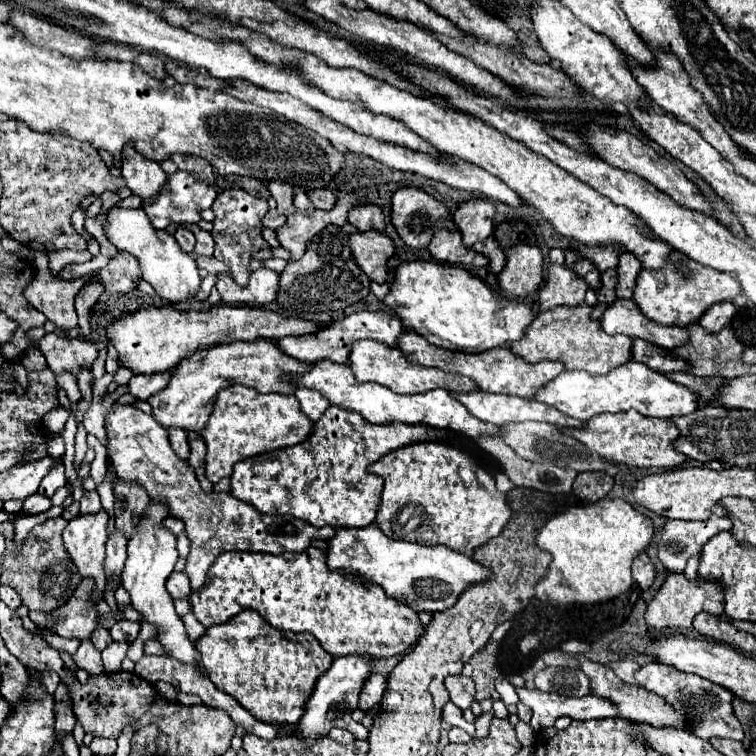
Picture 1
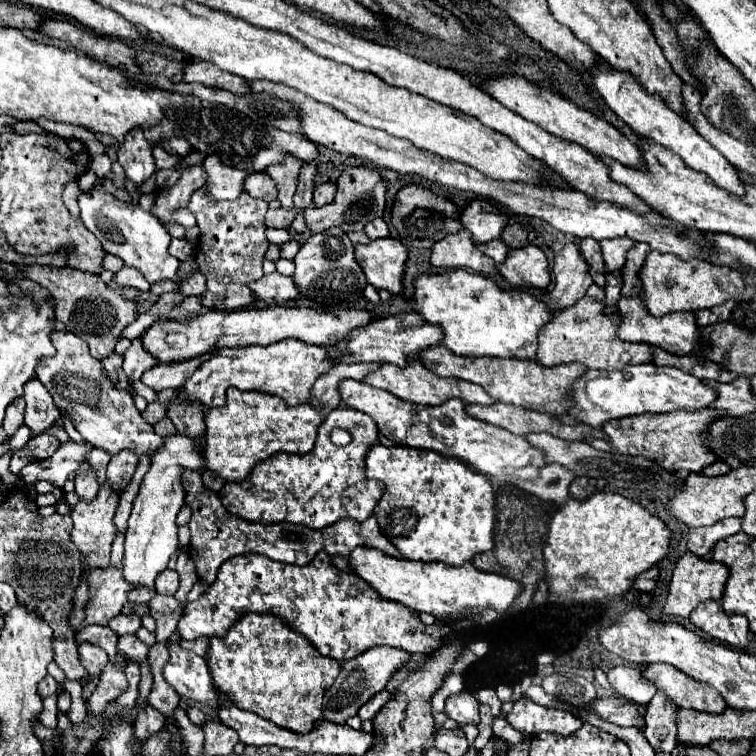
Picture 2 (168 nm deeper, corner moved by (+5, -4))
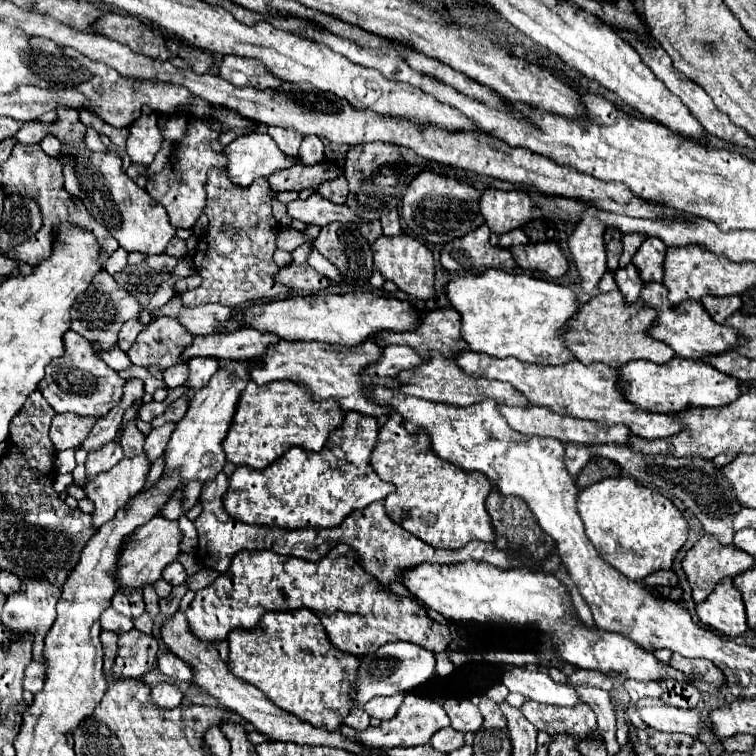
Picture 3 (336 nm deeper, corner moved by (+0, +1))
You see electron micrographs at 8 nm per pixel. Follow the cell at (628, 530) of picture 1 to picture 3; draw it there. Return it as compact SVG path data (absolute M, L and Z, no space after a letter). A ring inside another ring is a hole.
M604 478L582 490L578 512L598 554L630 580L640 580L654 570L670 570L690 530L668 498L636 484L632 478Z

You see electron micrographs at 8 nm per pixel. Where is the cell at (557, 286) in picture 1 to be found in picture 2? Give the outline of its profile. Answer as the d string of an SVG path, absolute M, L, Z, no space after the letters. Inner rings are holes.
M577 241L567 243L561 249L561 253L555 255L553 277L555 277L555 287L549 293L553 309L559 311L571 307L573 303L585 297L585 291L593 283L593 279L587 273L585 259L579 255Z

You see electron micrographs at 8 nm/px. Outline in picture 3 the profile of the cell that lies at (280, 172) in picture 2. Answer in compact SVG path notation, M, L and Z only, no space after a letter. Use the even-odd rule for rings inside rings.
M268 128L268 134L276 140L278 148L290 156L290 158L296 158L298 156L298 148L300 148L300 142L302 142L302 134L298 134L296 130L290 130L290 128Z

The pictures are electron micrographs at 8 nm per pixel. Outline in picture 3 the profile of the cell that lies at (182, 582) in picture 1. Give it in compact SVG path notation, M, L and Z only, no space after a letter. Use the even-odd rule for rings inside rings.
M172 562L170 566L164 568L162 576L164 576L164 580L168 580L172 586L180 586L180 584L186 580L186 570L184 570L184 566L182 566L180 562Z

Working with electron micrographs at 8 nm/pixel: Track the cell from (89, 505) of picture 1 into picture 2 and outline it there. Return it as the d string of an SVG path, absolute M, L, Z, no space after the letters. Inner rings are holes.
M89 469L85 473L79 473L79 477L75 479L75 493L79 495L81 501L89 501L89 499L95 499L99 491L99 485L97 485L97 479L95 479L95 471Z

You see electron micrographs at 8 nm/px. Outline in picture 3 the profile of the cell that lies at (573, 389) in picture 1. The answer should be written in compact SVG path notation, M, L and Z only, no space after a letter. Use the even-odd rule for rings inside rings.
M674 356L668 364L632 360L618 368L618 372L620 384L626 390L626 400L648 412L678 414L696 406L726 406L742 394L738 390L738 386L742 386L738 378L730 378L702 360L684 360L678 356Z

